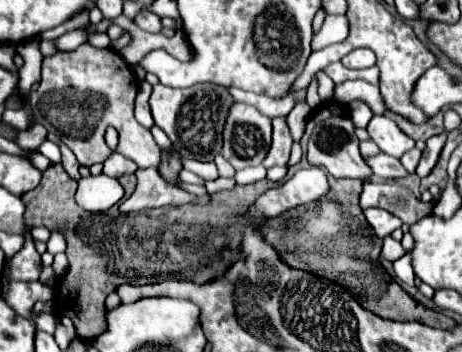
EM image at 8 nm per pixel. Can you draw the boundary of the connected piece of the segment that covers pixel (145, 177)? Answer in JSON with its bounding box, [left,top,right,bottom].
[120,169,210,213]

